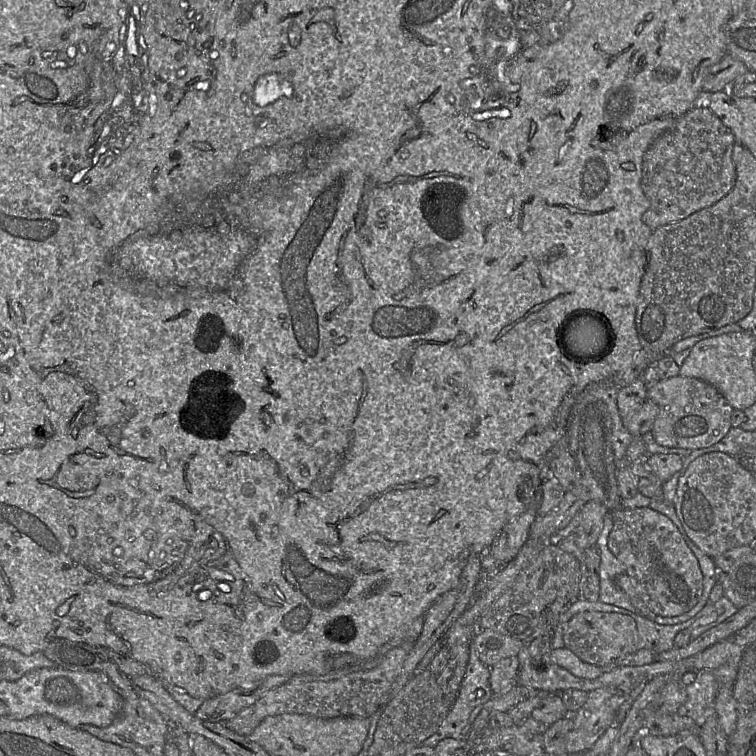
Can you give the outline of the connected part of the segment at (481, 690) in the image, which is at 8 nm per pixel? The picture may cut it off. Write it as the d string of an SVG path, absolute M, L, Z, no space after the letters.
M470 644L465 673L457 698L438 730L424 740L420 746L435 747L445 738L465 738L470 731L470 714L478 705L486 703L492 696L490 668L479 659L474 644Z

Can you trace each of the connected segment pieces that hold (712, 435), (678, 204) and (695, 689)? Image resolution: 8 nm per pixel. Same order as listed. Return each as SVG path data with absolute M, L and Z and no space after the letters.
M677 375L659 380L647 388L647 400L654 402L659 413L651 429L657 444L671 448L700 449L719 442L731 429L734 408L725 397L708 382Z
M701 102L681 116L644 155L641 186L650 207L642 216L643 222L653 231L685 219L726 196L736 182L732 159L735 142L732 131Z
M712 670L694 672L697 673L697 678L694 683L685 687L687 697L677 714L693 719L701 727L707 718L715 713L719 686Z

